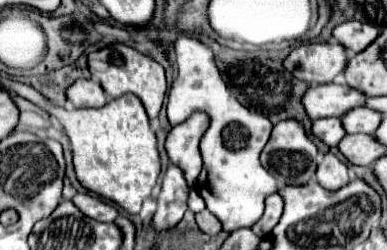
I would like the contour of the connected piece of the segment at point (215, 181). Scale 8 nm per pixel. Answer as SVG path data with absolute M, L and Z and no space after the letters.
M179 36L175 40L175 64L177 78L173 80L167 102L167 118L171 126L183 122L195 110L203 110L211 116L211 124L201 140L203 172L197 180L197 190L205 200L207 210L221 220L225 232L249 228L263 216L263 200L277 192L275 178L259 162L259 154L271 136L273 124L269 118L247 110L235 96L231 96L219 74L211 48L203 42Z

